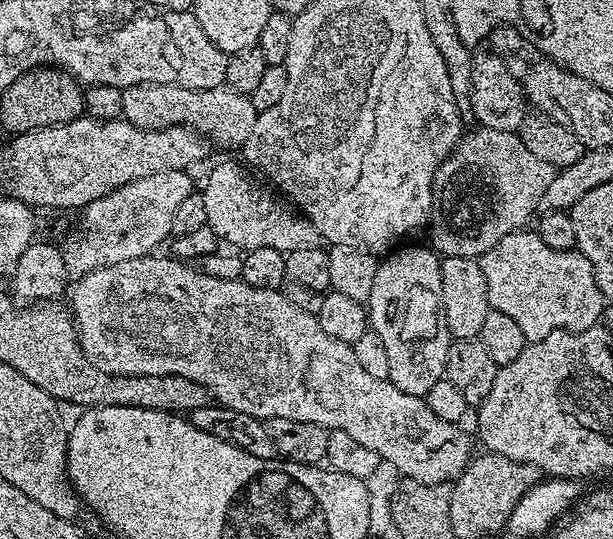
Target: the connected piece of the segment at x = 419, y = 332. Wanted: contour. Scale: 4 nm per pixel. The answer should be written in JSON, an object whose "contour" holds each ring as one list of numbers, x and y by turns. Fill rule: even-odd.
{"contour":[[423,245,424,247,406,246,399,248,404,248,404,250,396,249,388,253,380,261,377,276,373,276,373,292,365,305,369,311,370,329,375,330,377,336,381,336,381,340,385,343,385,352,389,355,391,383,401,388,401,392,406,394,426,396,429,388,433,388,433,384,437,384,444,377,445,356,449,352,453,339,447,332,443,302,439,298,441,292,440,255,426,245]]}

